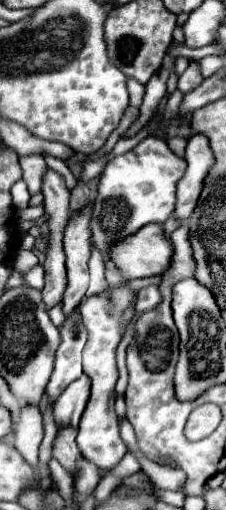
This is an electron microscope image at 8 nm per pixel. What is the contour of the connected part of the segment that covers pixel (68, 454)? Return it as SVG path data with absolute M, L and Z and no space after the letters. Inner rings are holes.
M65 428L65 430L59 430L57 438L55 438L55 448L53 448L53 458L59 460L59 464L63 468L67 468L71 474L77 472L77 462L81 460L81 452L75 444L75 436L77 436L77 430L73 428Z

